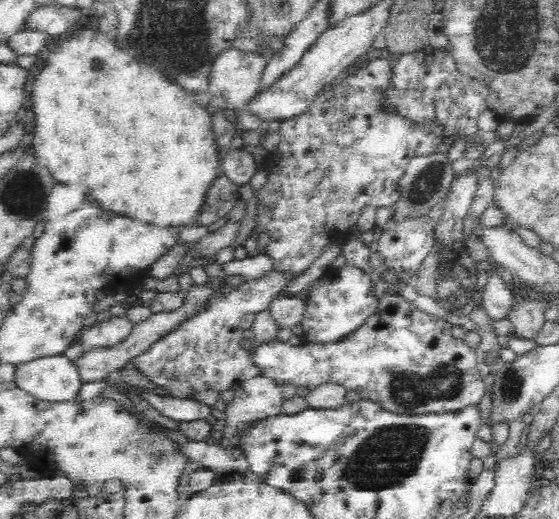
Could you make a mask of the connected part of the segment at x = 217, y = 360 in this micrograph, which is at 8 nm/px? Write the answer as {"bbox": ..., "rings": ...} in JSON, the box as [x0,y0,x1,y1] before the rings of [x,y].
{"bbox":[132,270,296,398],"rings":[[[272,270],[264,276],[246,280],[224,296],[214,296],[192,320],[180,324],[178,330],[157,341],[145,354],[132,358],[133,367],[153,385],[162,387],[166,395],[175,398],[195,398],[194,395],[202,391],[235,391],[242,382],[262,375],[252,362],[250,352],[240,345],[243,336],[239,321],[248,312],[268,309],[294,280],[296,273]]]}

